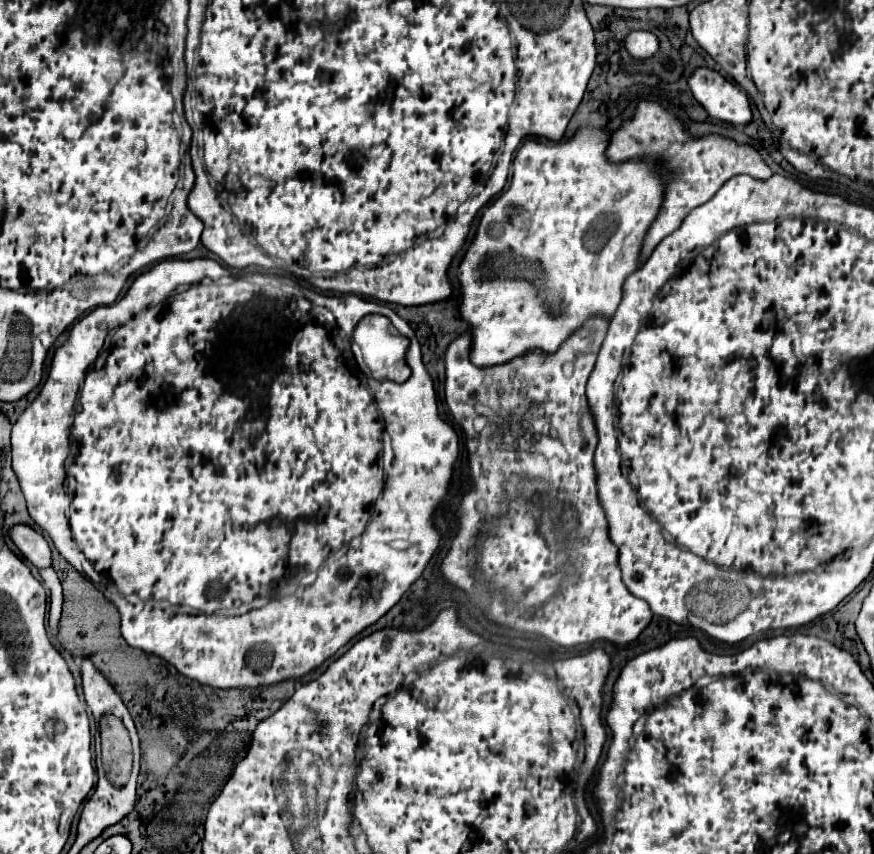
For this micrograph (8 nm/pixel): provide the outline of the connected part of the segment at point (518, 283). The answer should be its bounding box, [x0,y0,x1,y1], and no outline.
[457,126,671,368]

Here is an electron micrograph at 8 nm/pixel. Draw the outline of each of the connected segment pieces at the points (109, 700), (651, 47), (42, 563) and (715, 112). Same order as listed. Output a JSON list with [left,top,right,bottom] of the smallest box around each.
[[75,656,139,750],[625,30,659,58],[9,524,51,568],[687,68,751,124]]

